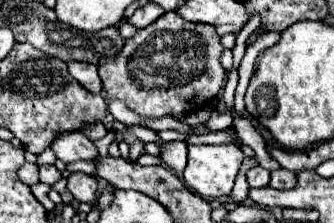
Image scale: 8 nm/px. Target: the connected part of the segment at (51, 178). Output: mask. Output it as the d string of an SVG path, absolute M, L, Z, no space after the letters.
M41 164L39 166L39 178L41 178L41 182L53 186L57 180L61 180L61 172L53 164Z

